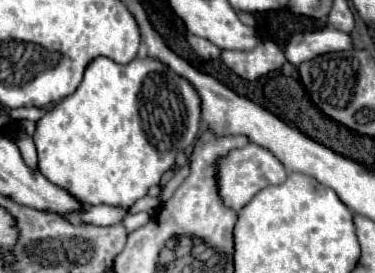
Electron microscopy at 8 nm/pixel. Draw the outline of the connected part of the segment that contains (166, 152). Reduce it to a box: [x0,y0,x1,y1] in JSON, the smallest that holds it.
[33,57,201,207]

